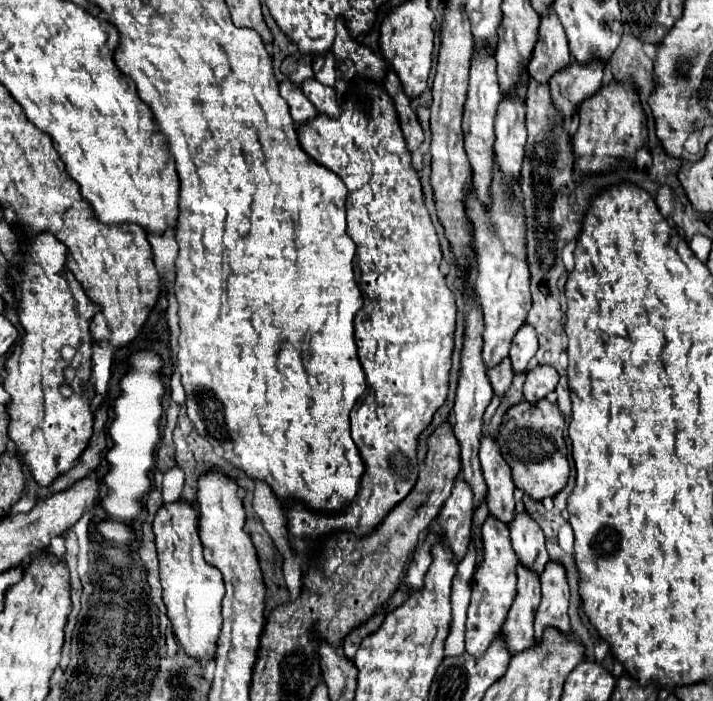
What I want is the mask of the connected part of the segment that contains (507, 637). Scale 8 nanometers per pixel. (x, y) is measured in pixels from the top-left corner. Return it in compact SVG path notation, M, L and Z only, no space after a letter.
M517 566L517 598L509 610L507 622L501 630L505 646L511 656L527 650L533 646L533 620L539 608L541 590L539 590L539 576L527 570L525 566Z

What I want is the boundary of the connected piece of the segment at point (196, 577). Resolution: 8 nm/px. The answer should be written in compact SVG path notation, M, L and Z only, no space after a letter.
M175 500L163 504L153 520L153 534L159 552L159 574L163 584L163 602L167 606L173 632L181 648L199 660L205 668L217 650L217 634L221 632L221 598L225 594L221 572L207 564L199 540L199 510L185 502Z

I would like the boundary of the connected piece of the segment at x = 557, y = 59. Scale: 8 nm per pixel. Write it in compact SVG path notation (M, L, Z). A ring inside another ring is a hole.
M551 12L541 20L539 42L527 68L529 76L533 76L539 84L547 84L553 74L565 70L569 64L571 64L571 52L567 46L565 30L561 22L557 22L555 12Z

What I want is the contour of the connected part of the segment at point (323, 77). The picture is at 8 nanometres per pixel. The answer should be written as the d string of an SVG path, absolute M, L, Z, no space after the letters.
M327 52L325 56L315 56L313 58L313 72L321 84L335 86L335 58L333 58L333 54Z

